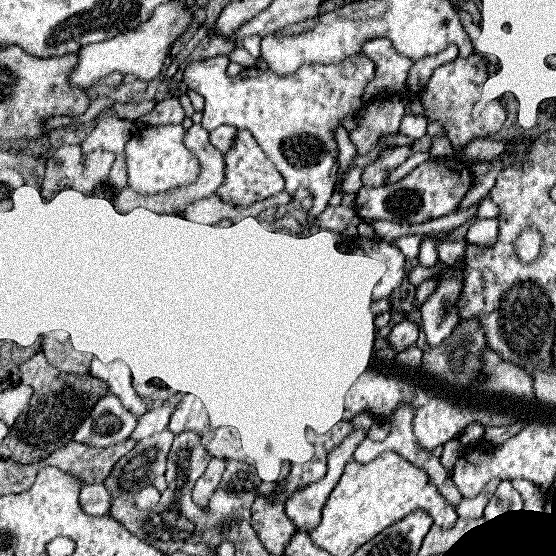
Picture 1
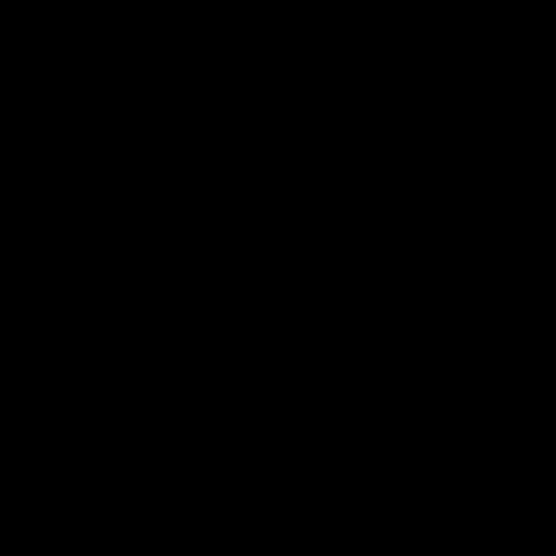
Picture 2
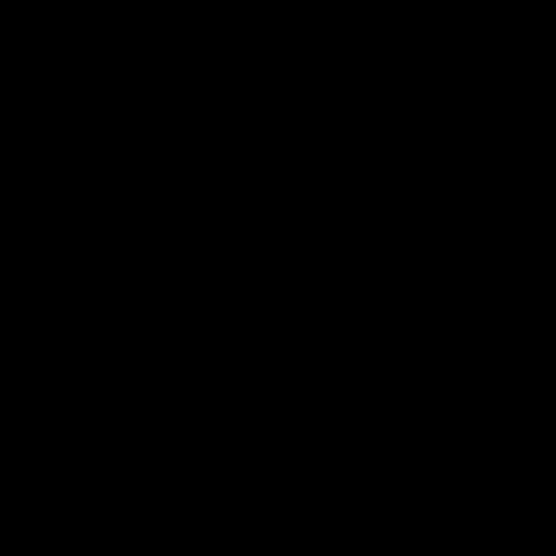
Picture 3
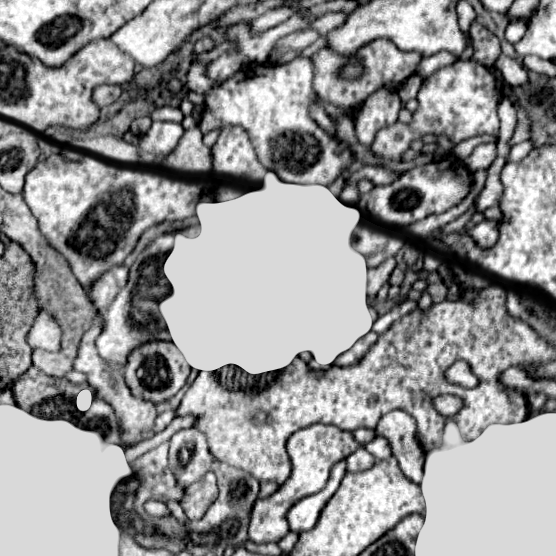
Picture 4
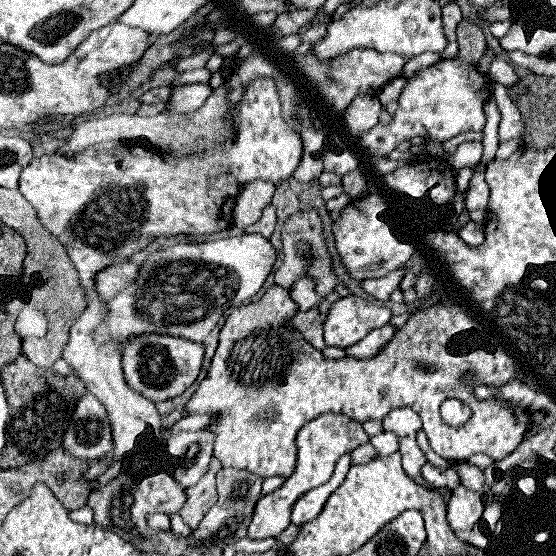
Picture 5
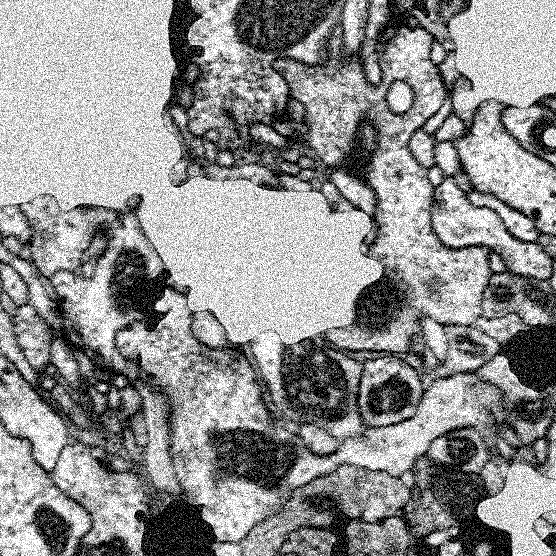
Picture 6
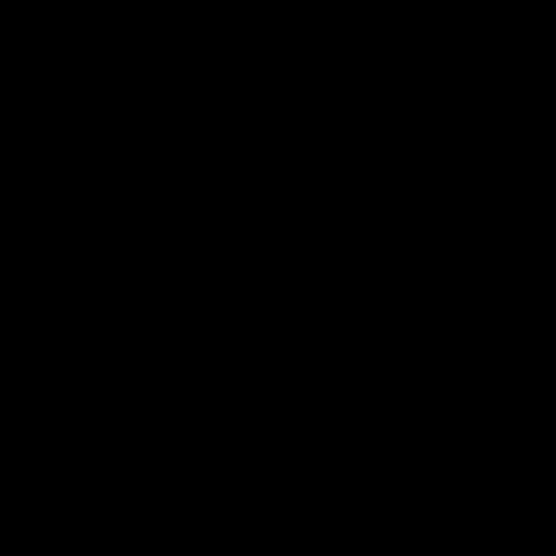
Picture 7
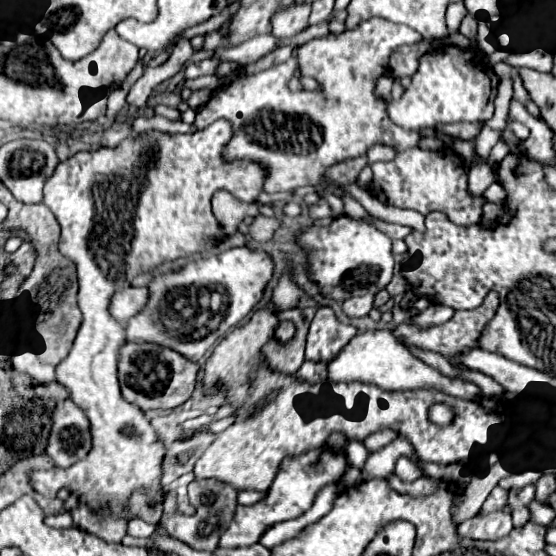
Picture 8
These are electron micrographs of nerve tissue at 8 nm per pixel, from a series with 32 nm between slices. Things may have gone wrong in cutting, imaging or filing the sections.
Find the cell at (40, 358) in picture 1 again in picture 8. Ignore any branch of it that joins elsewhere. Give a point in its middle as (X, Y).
(22, 408)

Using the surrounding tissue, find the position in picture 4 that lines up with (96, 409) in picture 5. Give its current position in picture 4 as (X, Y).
(100, 410)

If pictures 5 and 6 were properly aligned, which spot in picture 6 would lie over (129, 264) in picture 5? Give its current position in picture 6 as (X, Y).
(300, 436)

